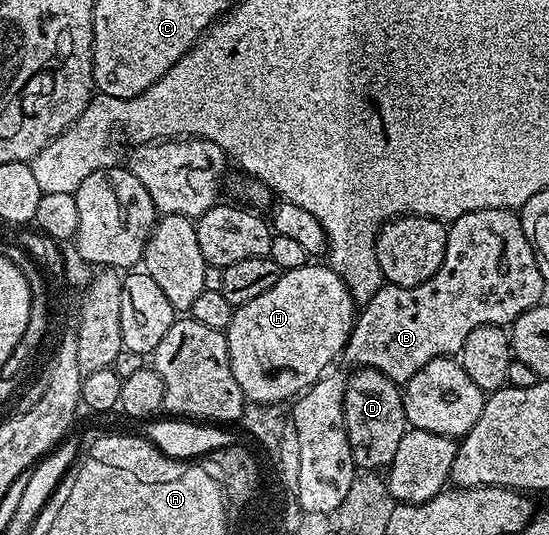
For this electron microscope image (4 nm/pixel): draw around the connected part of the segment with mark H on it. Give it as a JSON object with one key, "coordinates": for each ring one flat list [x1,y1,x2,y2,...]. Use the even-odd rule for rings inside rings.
{"coordinates":[[309,263,300,269,286,269,281,272,278,283,274,283,274,287,270,287,270,291,265,291,263,295,258,295,255,299,250,299,250,303,235,306,232,318,226,330,228,338,228,354,230,355,230,371,234,371,234,379,238,383,238,387,242,387,245,397,249,393,252,395,248,398,249,402,256,405,273,405,275,406,281,397,288,394,297,398,304,390,310,388,319,377,325,376,329,372,328,364,332,360,339,358,344,352,344,344,348,342,348,337,352,333,352,322,356,320,357,310,354,308,353,302,350,300,347,289,340,282,340,277,324,263]]}

